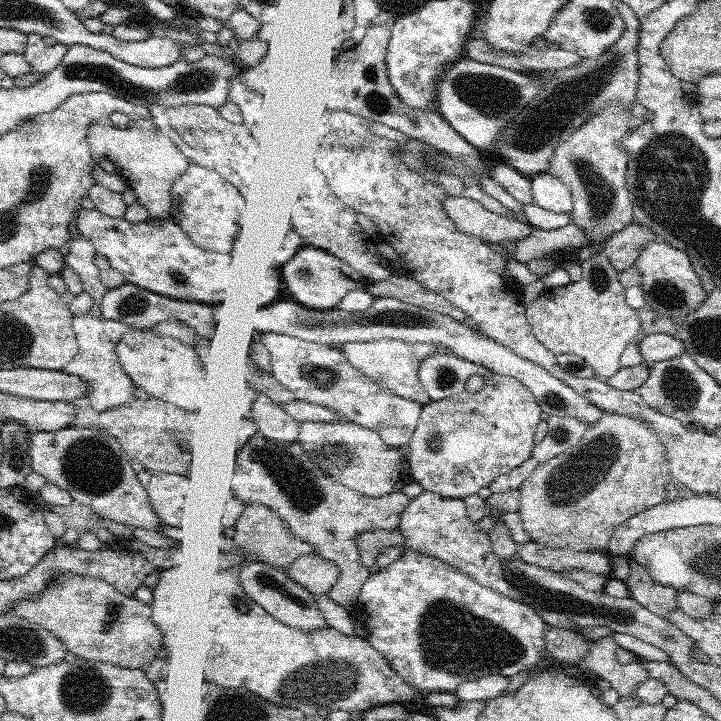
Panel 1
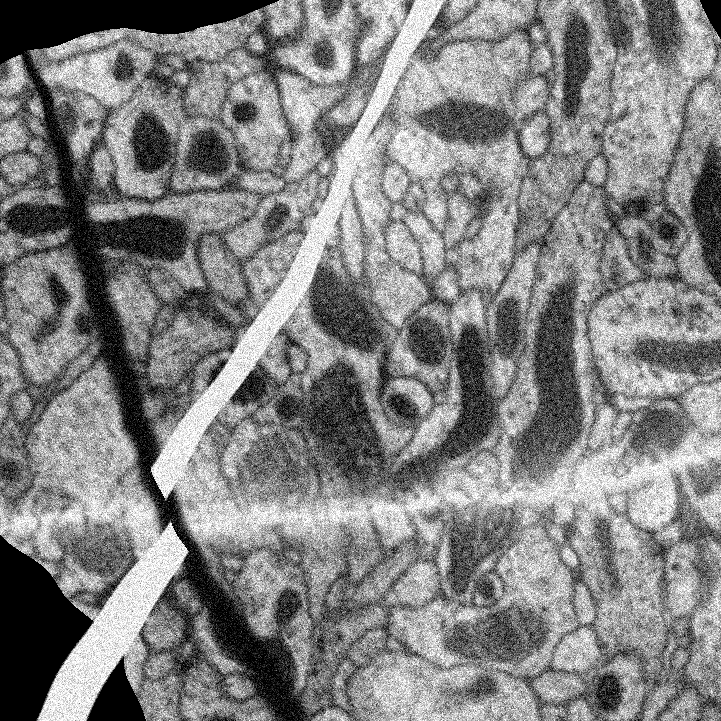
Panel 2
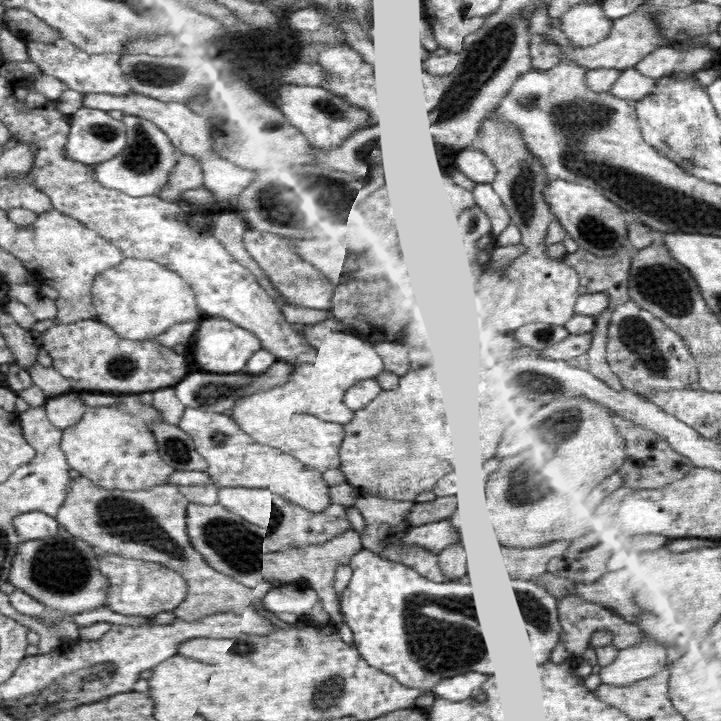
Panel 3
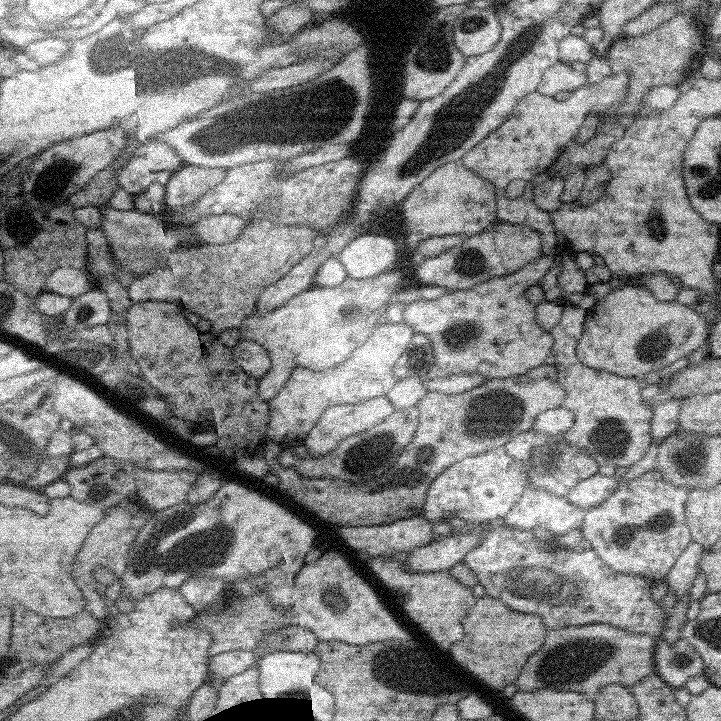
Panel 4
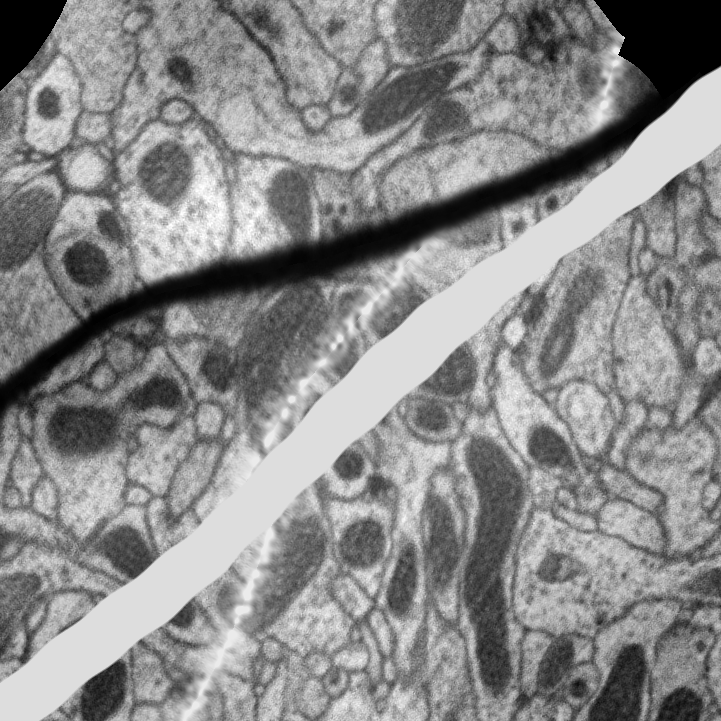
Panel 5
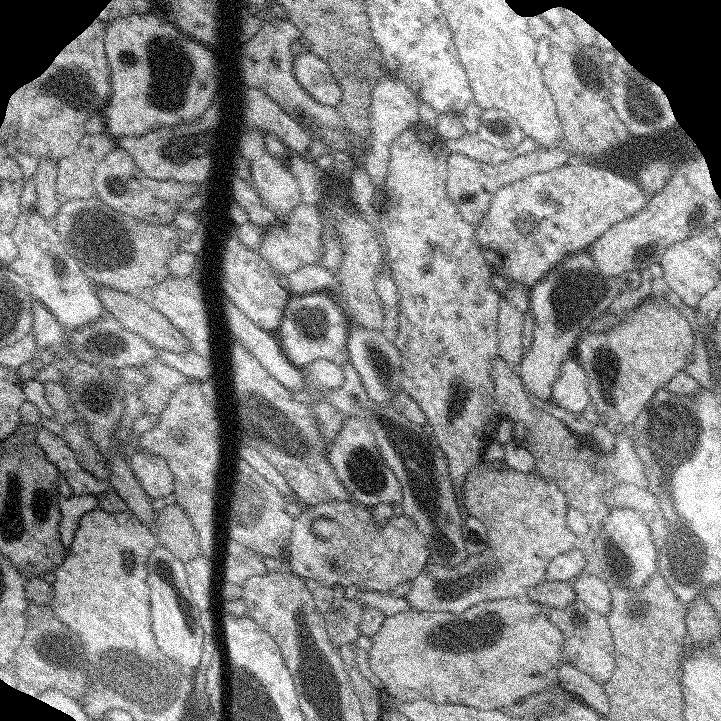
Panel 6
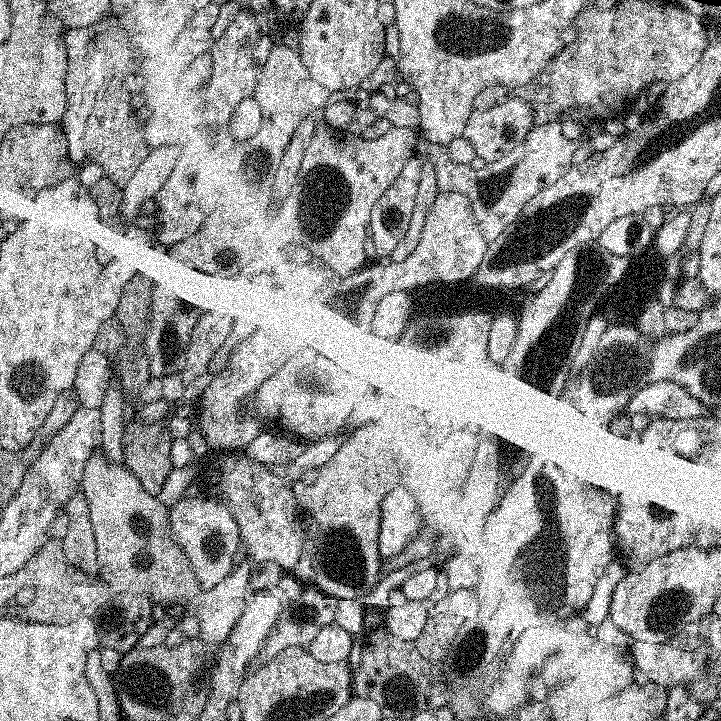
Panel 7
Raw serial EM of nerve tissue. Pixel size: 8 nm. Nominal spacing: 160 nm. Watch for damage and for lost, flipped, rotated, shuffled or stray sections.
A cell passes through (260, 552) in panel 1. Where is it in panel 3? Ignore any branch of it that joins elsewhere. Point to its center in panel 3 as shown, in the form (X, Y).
(150, 526)

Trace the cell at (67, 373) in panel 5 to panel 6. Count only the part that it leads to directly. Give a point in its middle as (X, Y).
(54, 446)

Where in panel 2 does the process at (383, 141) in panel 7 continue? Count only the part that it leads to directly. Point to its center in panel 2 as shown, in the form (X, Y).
(270, 354)

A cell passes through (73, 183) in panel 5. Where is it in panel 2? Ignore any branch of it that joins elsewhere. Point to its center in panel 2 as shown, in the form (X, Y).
(162, 623)

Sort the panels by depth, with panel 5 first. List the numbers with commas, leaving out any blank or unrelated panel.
5, 2, 6, 1, 3, 4, 7

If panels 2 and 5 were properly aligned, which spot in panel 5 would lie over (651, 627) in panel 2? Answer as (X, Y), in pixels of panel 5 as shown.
(606, 280)

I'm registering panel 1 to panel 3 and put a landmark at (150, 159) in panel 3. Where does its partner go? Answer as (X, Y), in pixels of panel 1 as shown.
(225, 74)

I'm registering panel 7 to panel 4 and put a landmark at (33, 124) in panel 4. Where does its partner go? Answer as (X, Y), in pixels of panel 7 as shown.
(496, 704)

